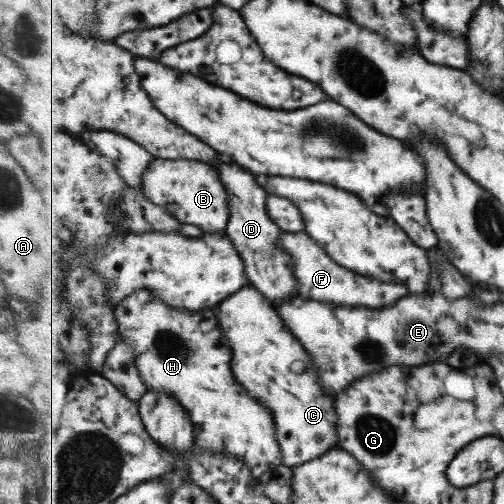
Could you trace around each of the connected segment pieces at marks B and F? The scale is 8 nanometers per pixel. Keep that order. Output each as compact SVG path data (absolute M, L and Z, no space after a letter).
M155 160L153 168L149 168L145 176L143 192L148 199L153 200L155 204L163 206L167 212L173 212L181 224L196 225L207 233L226 232L230 219L231 209L229 209L229 192L225 184L221 182L219 170L215 170L209 164L197 162L197 160Z
M289 232L281 235L281 244L293 257L297 287L300 288L301 297L341 306L367 306L367 308L389 307L399 302L403 296L409 294L409 288L403 284L389 284L381 280L373 280L369 276L361 276L344 265L337 264L328 253L325 252L317 240L310 237L307 232Z

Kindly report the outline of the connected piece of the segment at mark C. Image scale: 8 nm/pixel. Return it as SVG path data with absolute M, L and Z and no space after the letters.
M252 284L241 288L236 295L229 296L215 307L220 317L221 329L225 341L233 347L233 372L237 379L257 400L273 412L277 423L277 439L284 452L284 466L297 468L327 454L333 448L339 448L338 424L340 418L336 410L336 398L323 383L317 368L313 365L304 344L293 334L288 324L281 319L277 308L273 306L260 289Z

